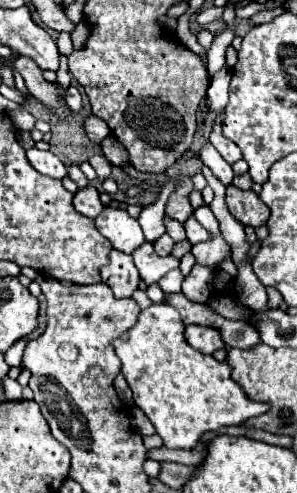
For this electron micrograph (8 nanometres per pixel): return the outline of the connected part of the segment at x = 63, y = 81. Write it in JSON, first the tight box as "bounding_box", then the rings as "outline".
{"bounding_box":[57,56,71,88],"outline":[[[61,56],[61,66],[59,66],[59,70],[57,70],[57,82],[63,86],[63,88],[67,88],[69,86],[69,82],[71,82],[71,74],[69,74],[69,62],[67,62],[67,56]]]}

